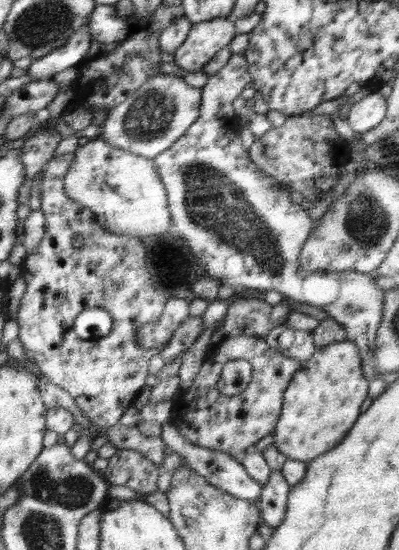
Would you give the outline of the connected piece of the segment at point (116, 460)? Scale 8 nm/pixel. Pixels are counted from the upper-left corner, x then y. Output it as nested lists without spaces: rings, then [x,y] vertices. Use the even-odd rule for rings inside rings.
[[[123,448],[108,459],[108,466],[100,474],[110,486],[127,487],[145,494],[158,491],[157,481],[162,470],[141,452]]]

